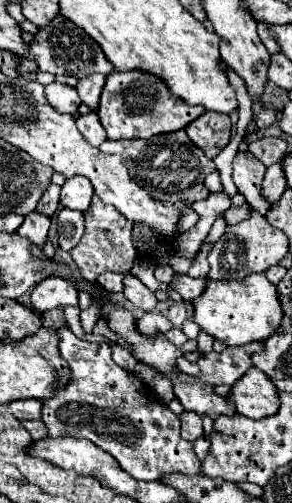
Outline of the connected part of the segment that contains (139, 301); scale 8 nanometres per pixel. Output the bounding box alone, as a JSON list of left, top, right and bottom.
[123,276,157,312]

